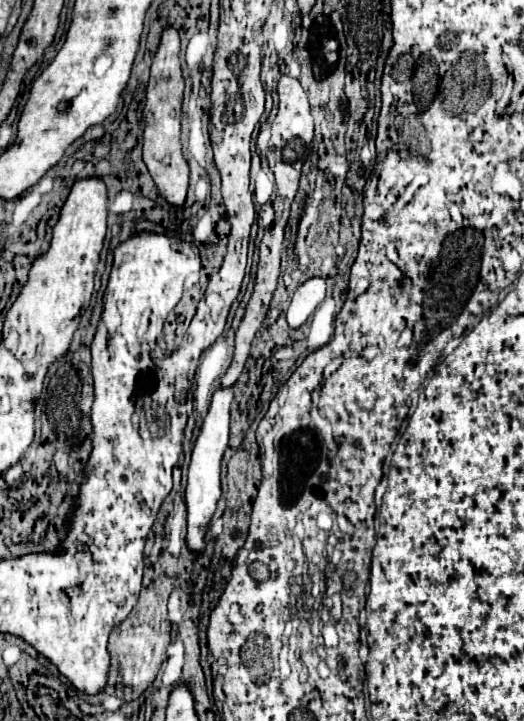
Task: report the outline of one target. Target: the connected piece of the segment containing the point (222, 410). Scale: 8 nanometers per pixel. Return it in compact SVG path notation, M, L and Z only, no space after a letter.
M218 387L212 395L212 403L208 415L204 417L200 435L192 449L192 461L188 467L188 485L186 485L186 507L188 507L188 547L202 555L204 549L204 535L210 523L212 513L216 511L216 503L222 495L220 489L220 461L228 447L228 433L230 433L230 403L234 399L234 387Z

